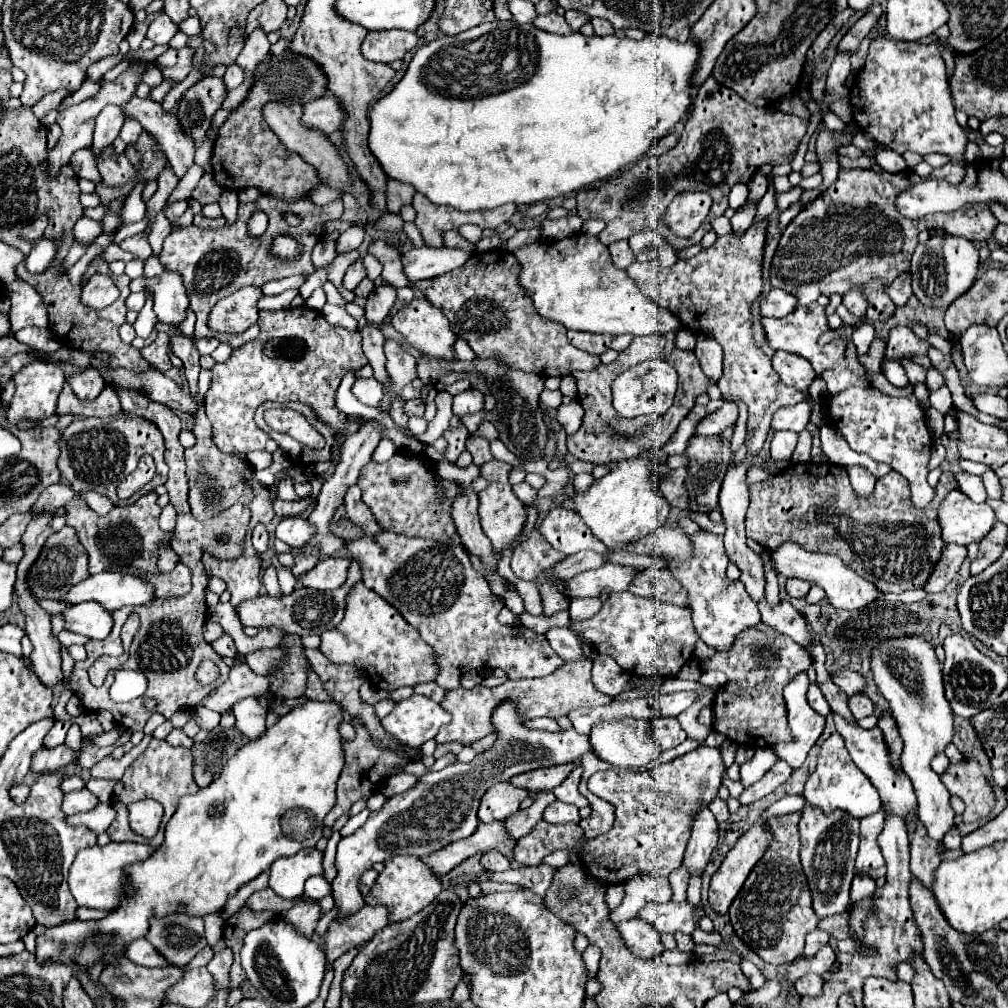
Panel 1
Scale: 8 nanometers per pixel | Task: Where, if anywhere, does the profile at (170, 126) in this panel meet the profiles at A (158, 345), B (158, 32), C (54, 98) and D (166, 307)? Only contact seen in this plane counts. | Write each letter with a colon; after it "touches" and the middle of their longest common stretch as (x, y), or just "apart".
A: apart
B: apart
C: apart
D: apart

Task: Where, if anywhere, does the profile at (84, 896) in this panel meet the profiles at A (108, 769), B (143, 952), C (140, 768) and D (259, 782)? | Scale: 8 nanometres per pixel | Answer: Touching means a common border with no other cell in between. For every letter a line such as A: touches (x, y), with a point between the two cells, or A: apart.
A: apart
B: apart
C: touches (133, 842)
D: touches (127, 881)

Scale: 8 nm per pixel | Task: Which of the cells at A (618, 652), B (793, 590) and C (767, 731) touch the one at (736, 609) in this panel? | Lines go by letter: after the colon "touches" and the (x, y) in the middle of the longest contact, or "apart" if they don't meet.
A: touches (692, 622)
B: apart
C: touches (737, 635)

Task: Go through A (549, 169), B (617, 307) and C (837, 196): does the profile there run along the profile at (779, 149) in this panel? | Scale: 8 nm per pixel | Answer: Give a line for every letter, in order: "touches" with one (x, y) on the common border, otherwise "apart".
A: touches (638, 159)
B: touches (601, 241)
C: apart

